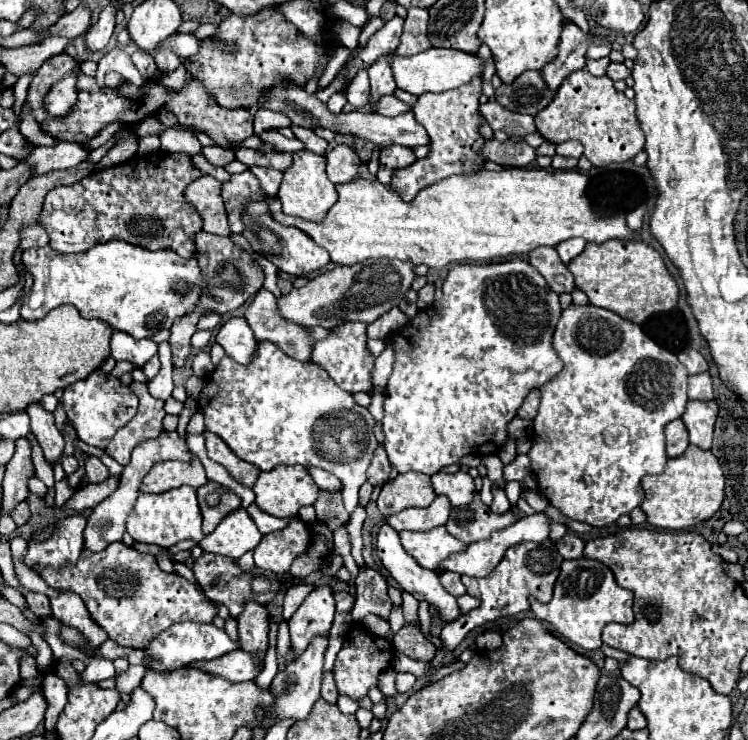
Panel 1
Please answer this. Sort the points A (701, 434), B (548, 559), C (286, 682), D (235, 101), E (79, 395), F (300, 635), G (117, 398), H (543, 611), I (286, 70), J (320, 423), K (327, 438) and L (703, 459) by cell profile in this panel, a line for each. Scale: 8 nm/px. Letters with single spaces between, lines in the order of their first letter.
A
B
C
D I
E G
F
H
J K
L

